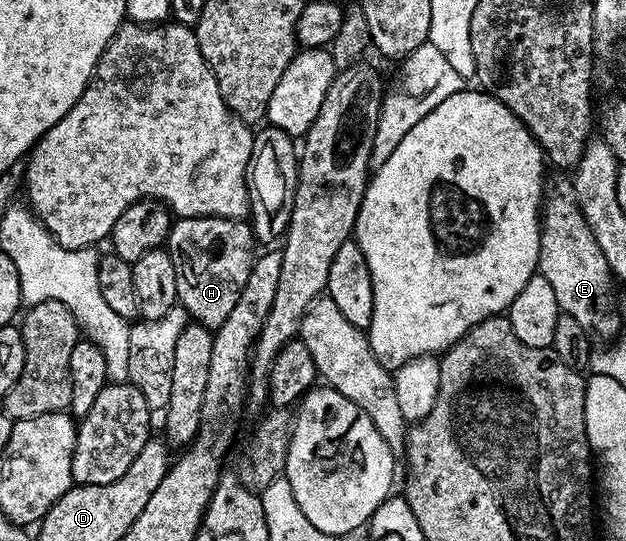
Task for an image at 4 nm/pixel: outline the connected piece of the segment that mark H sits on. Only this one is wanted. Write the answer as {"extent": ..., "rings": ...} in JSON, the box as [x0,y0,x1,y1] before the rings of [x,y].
{"extent":[166,217,254,331],"rings":[[[182,217],[173,220],[166,248],[172,255],[176,272],[176,299],[195,324],[214,331],[219,325],[226,323],[234,303],[238,303],[238,295],[242,295],[242,287],[246,287],[246,278],[250,275],[254,260],[252,245],[254,246],[252,227],[244,219],[235,221],[225,217]]]}

